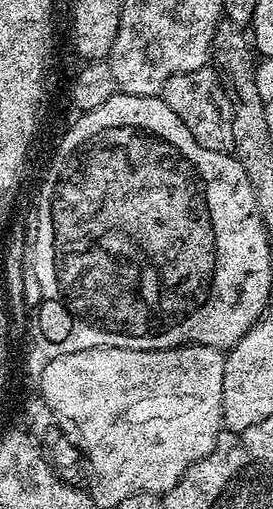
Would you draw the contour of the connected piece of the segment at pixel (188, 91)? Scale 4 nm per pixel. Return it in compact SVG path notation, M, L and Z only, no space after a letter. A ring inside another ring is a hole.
M206 67L171 75L162 85L159 96L179 119L183 119L183 127L191 131L195 143L207 147L207 151L232 154L231 99L227 99L227 91L223 91L216 69Z

